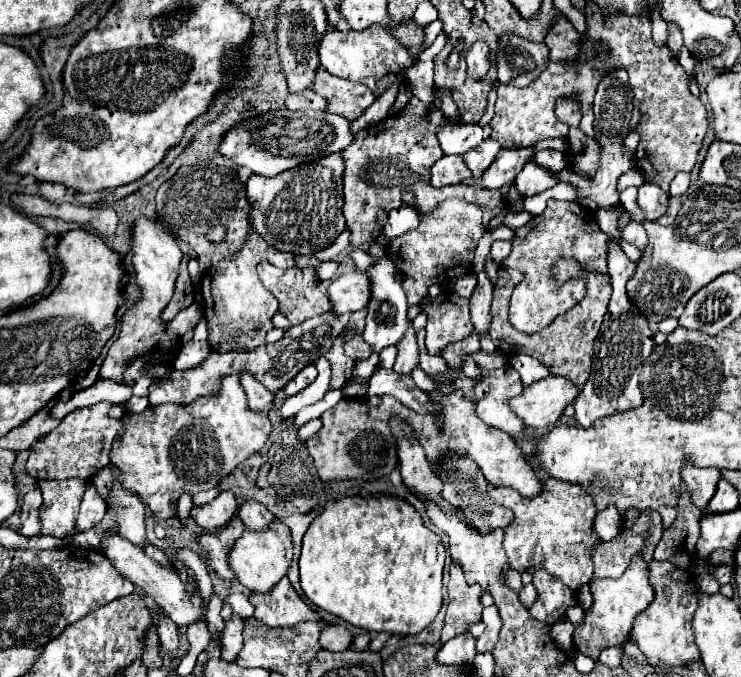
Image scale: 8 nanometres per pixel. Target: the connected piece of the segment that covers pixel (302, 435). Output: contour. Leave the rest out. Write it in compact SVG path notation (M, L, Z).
M313 419L313 421L305 423L305 425L297 431L299 441L301 441L301 443L305 443L309 437L313 437L313 435L319 431L319 427L321 427L321 421L319 421L319 419Z

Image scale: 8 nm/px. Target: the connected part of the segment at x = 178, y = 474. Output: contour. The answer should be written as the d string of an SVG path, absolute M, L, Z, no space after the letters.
M225 375L221 379L221 391L217 395L197 397L189 405L149 405L141 413L127 413L123 433L119 435L119 449L111 449L109 459L121 469L121 481L125 489L131 489L141 497L141 501L161 519L173 519L171 501L177 501L181 493L199 493L209 491L221 479L225 479L235 467L257 453L271 431L267 415L261 415L247 405L247 397L239 383L237 375Z

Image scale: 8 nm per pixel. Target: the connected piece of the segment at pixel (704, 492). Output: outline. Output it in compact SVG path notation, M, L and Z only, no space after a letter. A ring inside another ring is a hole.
M685 463L681 467L681 479L687 485L687 489L691 491L693 505L703 509L703 507L707 507L709 499L715 493L717 481L721 479L721 471L719 469L699 469L691 463Z

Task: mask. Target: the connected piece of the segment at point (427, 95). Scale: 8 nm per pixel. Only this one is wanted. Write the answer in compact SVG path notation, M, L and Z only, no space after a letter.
M441 33L435 43L419 55L417 63L413 67L407 67L405 73L407 75L407 83L409 89L413 93L413 97L417 97L421 103L425 105L433 105L435 101L435 85L433 85L433 57L443 49L445 45L445 35Z

